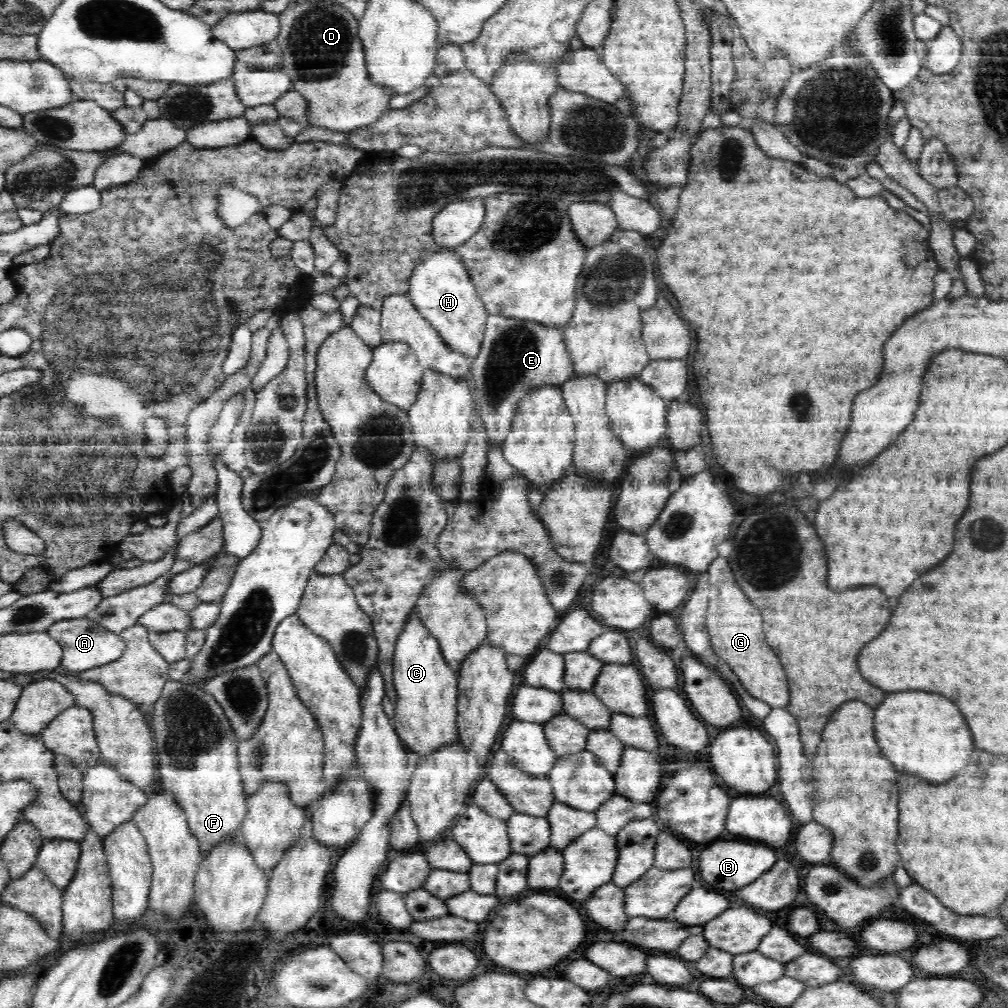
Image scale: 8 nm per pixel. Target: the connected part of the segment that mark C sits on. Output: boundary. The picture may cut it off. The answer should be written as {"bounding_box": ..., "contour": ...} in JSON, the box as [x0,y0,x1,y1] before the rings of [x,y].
{"bounding_box":[392,609,458,757],"contour":[[[416,609],[410,612],[404,631],[396,642],[392,660],[392,679],[398,695],[394,724],[406,748],[425,757],[439,748],[458,742],[458,673],[441,657],[436,638],[421,624]]]}

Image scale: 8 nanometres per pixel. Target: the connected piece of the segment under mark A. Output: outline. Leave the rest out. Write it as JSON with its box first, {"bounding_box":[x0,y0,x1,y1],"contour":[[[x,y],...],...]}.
{"bounding_box":[47,618,126,673],"contour":[[[78,618],[73,621],[61,621],[55,623],[47,634],[63,649],[63,661],[61,668],[71,673],[79,673],[88,669],[93,669],[102,665],[107,665],[112,661],[120,659],[124,655],[126,644],[118,635],[105,630],[104,627],[86,619]]]}

